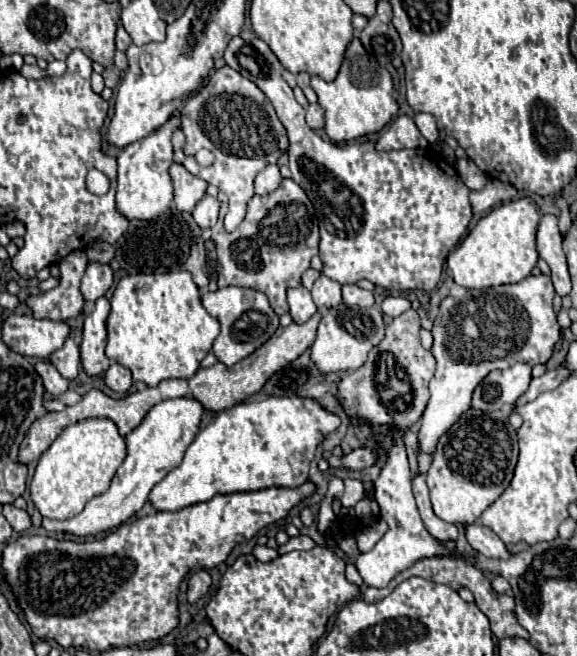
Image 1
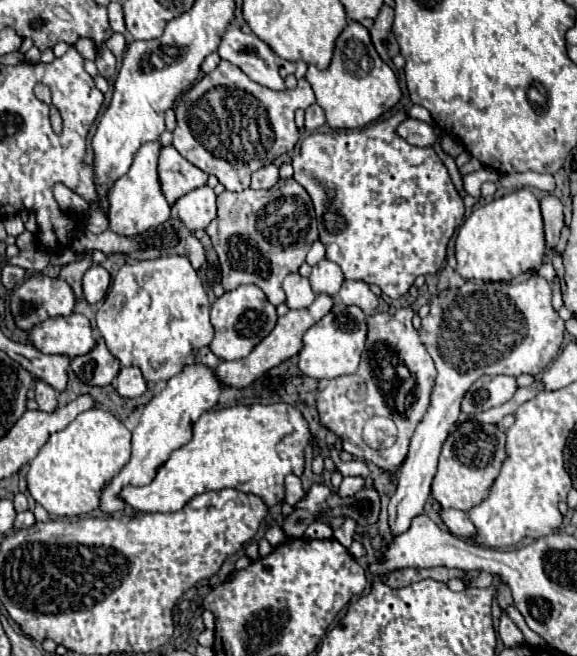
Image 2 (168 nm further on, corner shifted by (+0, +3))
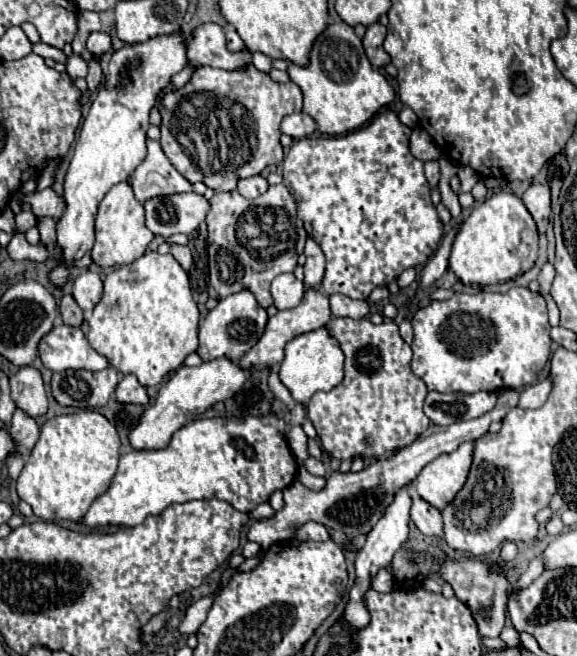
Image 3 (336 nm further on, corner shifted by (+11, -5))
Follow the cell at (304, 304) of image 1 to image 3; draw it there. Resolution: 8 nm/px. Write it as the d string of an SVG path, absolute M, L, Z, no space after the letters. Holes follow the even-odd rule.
M282 273L272 281L272 297L278 309L292 309L304 297L304 283L294 273Z

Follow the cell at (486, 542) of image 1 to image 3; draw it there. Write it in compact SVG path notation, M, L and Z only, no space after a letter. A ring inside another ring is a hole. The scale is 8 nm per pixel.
M412 489L412 507L410 507L410 519L414 521L414 525L424 533L424 535L436 535L442 537L442 519L440 519L440 511L436 507L432 507L430 503L426 503L424 499L420 499L420 495Z

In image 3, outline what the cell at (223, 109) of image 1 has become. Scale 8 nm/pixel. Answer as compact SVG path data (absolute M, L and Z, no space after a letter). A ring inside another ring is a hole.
M254 65L234 71L196 67L192 79L182 89L168 91L166 97L168 103L162 97L158 107L162 115L162 151L190 183L202 181L214 191L232 191L238 179L258 175L268 165L278 165L282 161L280 121L294 111L302 111L302 91L296 83L276 83L268 77L268 73L258 71Z

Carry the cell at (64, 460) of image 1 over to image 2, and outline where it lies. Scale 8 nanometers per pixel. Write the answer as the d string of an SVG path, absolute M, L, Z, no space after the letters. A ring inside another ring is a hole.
M107 409L83 411L63 431L57 431L29 463L31 497L57 517L81 517L99 507L103 487L121 471L131 455L129 429Z

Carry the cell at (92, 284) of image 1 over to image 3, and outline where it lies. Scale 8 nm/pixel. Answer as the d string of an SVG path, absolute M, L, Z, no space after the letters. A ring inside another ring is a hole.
M88 269L88 271L80 273L72 283L72 295L74 295L76 303L82 307L82 311L86 313L86 317L90 317L92 309L96 307L96 303L102 297L100 275L94 269Z

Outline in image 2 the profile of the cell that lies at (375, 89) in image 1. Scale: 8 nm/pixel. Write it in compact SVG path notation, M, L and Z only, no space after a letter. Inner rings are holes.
M349 23L339 35L335 45L335 55L329 69L321 71L309 65L305 75L315 91L317 103L327 115L327 125L331 129L359 129L377 121L383 111L391 109L401 99L401 89L395 73L377 55L369 31L361 23Z

